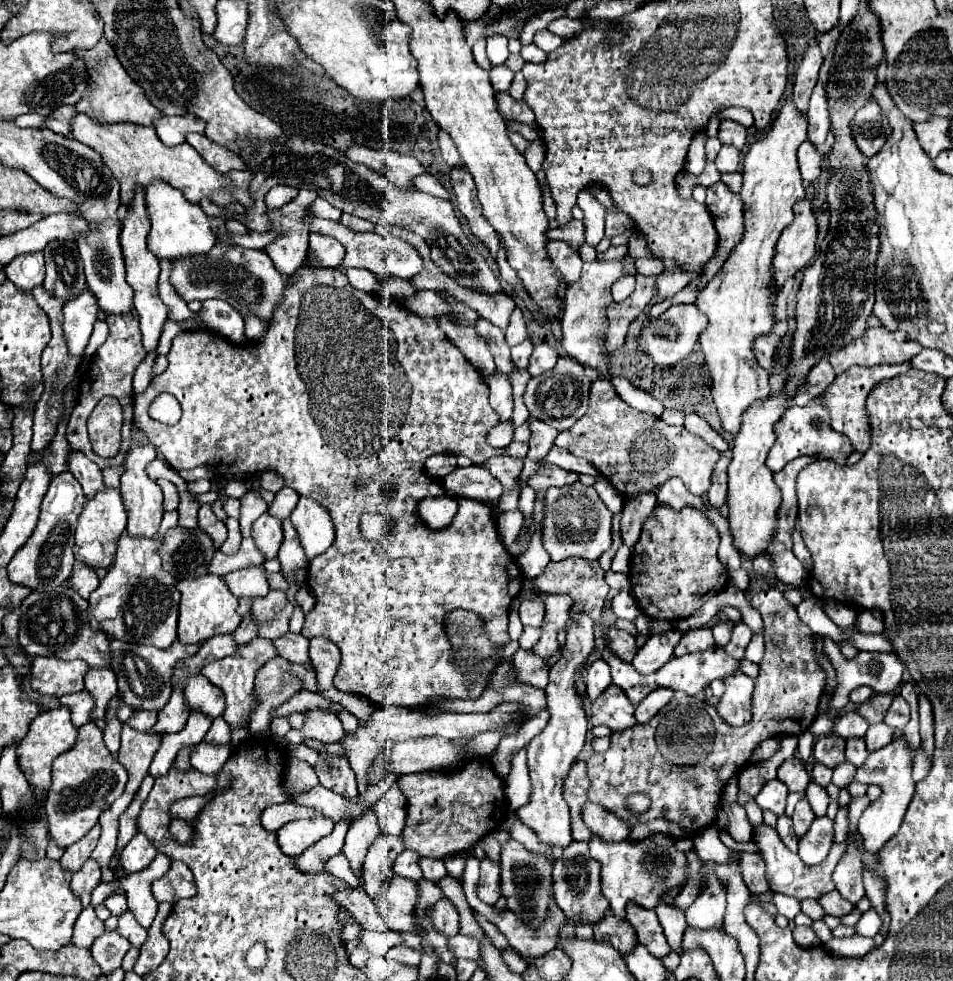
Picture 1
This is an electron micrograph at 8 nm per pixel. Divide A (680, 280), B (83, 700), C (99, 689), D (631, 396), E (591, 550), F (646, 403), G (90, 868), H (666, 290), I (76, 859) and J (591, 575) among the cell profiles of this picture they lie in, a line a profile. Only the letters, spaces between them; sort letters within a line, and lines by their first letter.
A H
B
C
D F
E
G
I
J

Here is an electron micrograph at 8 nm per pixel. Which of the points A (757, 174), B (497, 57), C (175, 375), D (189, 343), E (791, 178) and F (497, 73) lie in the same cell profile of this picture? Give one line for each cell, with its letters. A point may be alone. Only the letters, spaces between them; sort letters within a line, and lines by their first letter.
A E
B
C D
F

